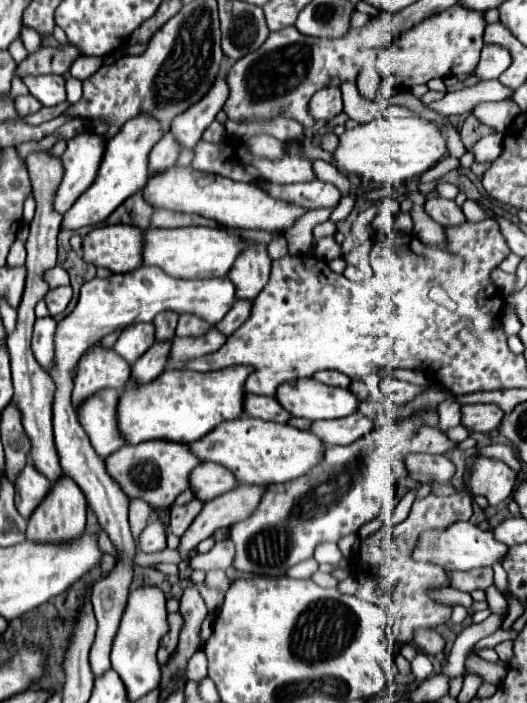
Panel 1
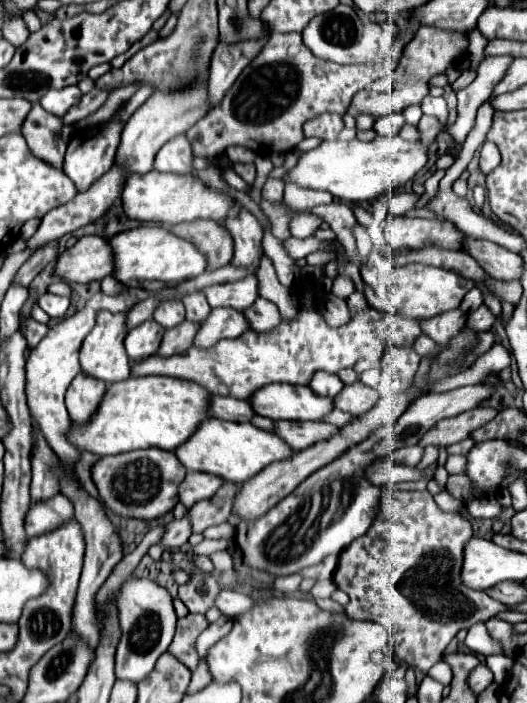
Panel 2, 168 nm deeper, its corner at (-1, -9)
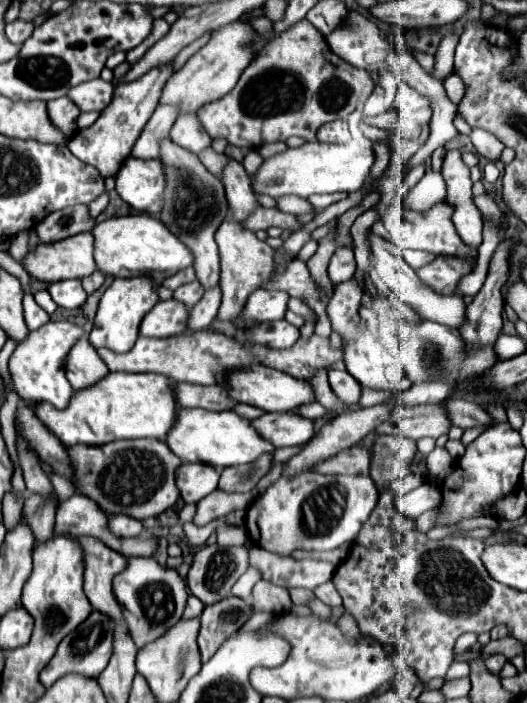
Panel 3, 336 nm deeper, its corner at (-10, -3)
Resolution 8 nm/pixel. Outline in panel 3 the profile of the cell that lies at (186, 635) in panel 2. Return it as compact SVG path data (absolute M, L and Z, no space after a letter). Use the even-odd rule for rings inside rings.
M228 595L224 601L218 601L214 605L204 607L200 619L200 633L198 633L198 649L202 655L202 661L208 661L212 653L222 645L224 639L228 639L232 633L236 633L252 615L250 605L244 599Z

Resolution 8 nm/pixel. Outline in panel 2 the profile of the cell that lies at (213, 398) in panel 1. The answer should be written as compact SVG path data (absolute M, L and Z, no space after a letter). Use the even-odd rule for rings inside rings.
M127 377L107 387L103 401L87 423L73 421L69 439L79 451L91 451L101 457L149 447L173 451L193 435L199 421L207 419L209 397L203 387L191 381L173 377Z

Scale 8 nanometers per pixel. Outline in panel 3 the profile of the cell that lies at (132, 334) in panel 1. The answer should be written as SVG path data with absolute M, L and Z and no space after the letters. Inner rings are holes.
M160 301L152 307L152 311L140 323L140 335L144 337L172 337L186 331L188 309L174 301Z

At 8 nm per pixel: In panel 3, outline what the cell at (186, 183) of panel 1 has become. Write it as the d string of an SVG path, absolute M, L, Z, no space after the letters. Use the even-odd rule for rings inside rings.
M126 159L116 175L118 195L136 211L156 215L164 207L164 167L160 161Z

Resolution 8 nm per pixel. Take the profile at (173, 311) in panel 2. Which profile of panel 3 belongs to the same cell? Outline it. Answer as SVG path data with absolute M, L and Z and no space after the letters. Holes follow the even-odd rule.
M192 281L192 283L188 283L188 285L178 287L178 289L174 291L174 297L172 297L172 299L180 301L180 303L186 305L188 309L192 309L192 305L196 305L196 303L202 299L202 295L204 295L202 285L200 285L198 281Z

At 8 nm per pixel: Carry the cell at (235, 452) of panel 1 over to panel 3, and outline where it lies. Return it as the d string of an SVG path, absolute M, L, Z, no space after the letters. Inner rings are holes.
M180 409L166 443L172 453L178 455L184 463L206 463L214 469L246 465L256 461L256 457L274 451L274 445L270 441L264 441L264 437L256 433L252 423L234 411L216 413L206 409Z

